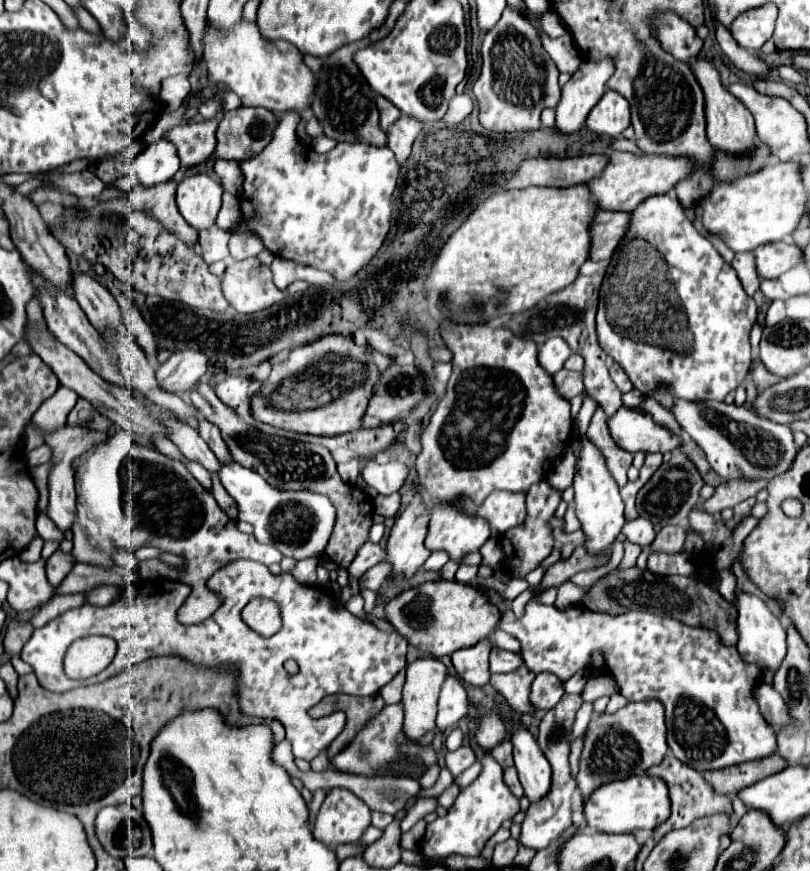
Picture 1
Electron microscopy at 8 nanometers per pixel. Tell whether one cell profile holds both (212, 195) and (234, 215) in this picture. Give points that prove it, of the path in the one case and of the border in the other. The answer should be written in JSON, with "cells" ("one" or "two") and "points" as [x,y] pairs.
{"cells":"two","points":[[215,225],[219,210],[221,209],[222,205],[223,189]]}

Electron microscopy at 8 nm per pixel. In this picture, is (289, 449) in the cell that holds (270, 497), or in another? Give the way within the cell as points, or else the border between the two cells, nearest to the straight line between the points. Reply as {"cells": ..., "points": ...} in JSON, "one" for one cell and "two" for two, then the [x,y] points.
{"cells":"two","points":[[232,461],[255,470],[270,486],[278,490],[310,491],[327,496],[327,499],[330,499],[335,508],[335,526],[325,551]]}

